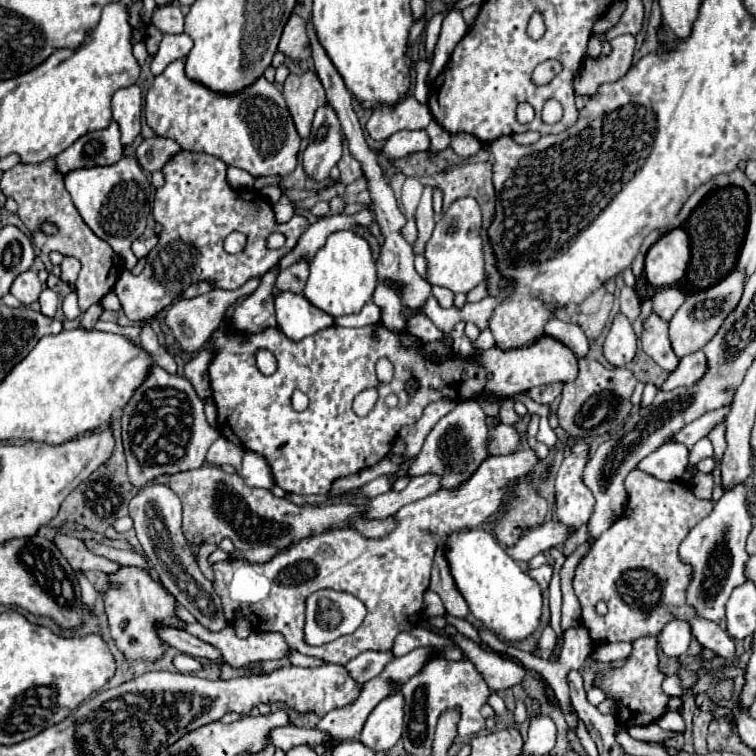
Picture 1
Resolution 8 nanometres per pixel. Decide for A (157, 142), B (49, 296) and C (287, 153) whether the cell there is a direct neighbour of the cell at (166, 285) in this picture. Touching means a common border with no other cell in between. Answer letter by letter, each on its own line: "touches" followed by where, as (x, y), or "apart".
A: touches (170, 159)
B: apart
C: touches (206, 153)

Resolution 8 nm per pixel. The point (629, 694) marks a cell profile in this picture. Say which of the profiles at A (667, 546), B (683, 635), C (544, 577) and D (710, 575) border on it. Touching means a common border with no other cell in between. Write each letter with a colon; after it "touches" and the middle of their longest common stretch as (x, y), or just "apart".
A: touches (645, 636)
B: touches (657, 645)
C: apart
D: apart

